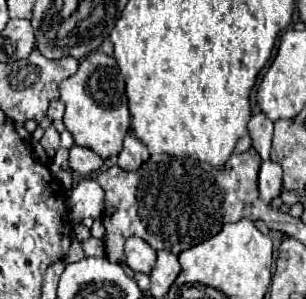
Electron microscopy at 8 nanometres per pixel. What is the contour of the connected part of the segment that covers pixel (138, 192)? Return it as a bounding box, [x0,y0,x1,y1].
[97,149,261,261]

